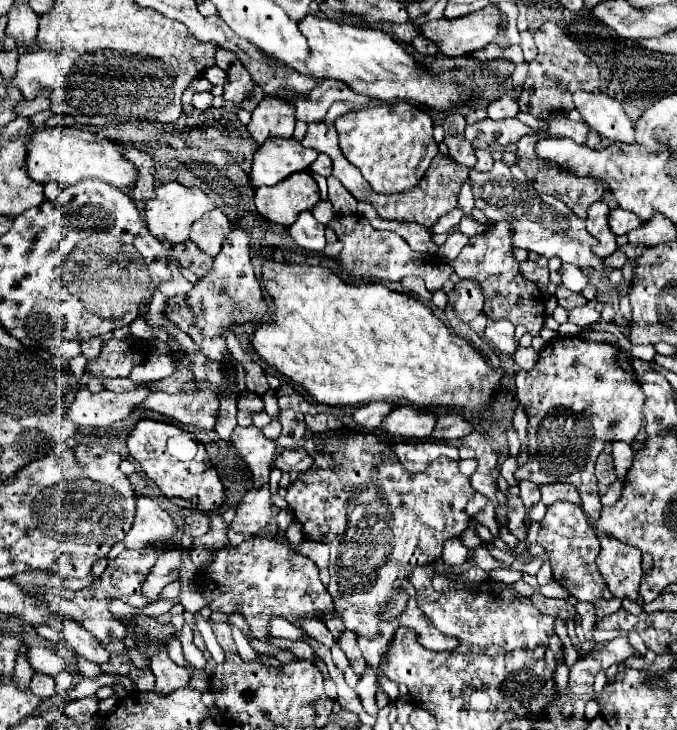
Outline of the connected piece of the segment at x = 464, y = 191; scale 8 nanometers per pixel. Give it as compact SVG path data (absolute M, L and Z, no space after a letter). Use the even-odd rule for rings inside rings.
M469 180L463 184L463 188L459 192L459 208L463 210L465 216L471 216L471 210L473 210L473 194L471 194Z

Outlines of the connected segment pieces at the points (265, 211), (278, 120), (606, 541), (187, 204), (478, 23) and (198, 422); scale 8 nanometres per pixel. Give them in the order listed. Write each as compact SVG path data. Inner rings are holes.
M297 172L277 186L255 190L255 206L261 216L285 228L289 228L301 212L311 210L319 200L319 186L307 172Z
M265 96L253 110L247 130L251 138L257 142L257 146L261 146L265 144L265 140L271 138L291 138L293 126L295 126L293 106L273 96Z
M599 536L601 552L597 556L599 572L603 574L609 592L623 600L629 598L637 602L639 598L639 580L643 574L641 568L641 552L627 544L621 544L615 538Z
M169 182L169 184L163 184L161 188L157 188L155 198L145 200L143 216L145 216L145 224L147 224L149 232L155 238L159 238L161 242L177 244L177 242L187 242L191 224L213 208L215 208L215 204L209 200L207 194L203 194L201 188L187 188L177 182Z
M489 4L487 8L461 18L431 20L423 24L423 34L433 40L441 52L463 56L491 44L497 28L501 28L501 10L499 6Z
M195 390L193 394L167 394L153 392L135 410L155 410L179 424L187 424L193 430L211 430L219 400L211 390Z

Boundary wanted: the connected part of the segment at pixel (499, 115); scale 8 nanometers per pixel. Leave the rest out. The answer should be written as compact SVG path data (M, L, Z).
M509 88L507 92L503 92L497 100L493 100L493 102L487 106L487 116L489 116L491 120L513 118L513 116L519 112L517 98L519 98L519 94L515 92L515 88Z

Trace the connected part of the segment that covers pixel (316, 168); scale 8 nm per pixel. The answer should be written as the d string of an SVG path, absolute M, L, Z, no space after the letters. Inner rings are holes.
M319 154L319 158L309 166L309 170L315 172L315 174L321 174L325 178L329 178L331 176L331 160L329 160L329 156Z

